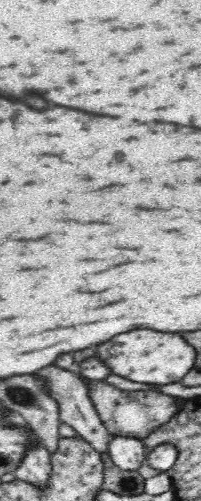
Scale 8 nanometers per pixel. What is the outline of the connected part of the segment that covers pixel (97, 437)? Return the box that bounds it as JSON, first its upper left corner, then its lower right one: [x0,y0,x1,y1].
[35,365,111,455]

